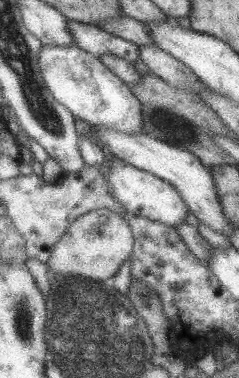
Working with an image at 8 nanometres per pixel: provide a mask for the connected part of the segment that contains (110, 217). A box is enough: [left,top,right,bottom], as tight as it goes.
[46,208,134,284]

